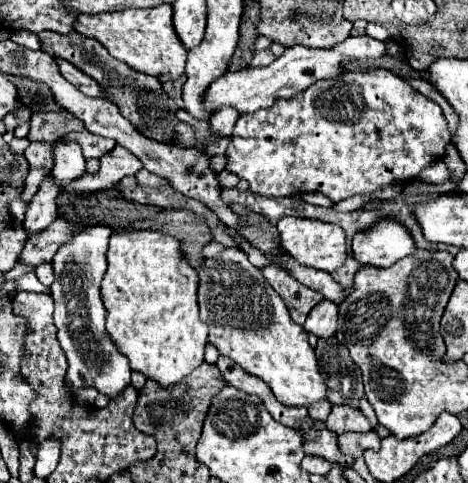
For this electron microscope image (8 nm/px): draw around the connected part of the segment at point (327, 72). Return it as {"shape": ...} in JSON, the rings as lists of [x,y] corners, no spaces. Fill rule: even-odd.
{"shape":[[[369,35],[349,37],[343,43],[337,43],[333,49],[311,49],[311,47],[295,45],[295,47],[289,47],[279,59],[275,59],[267,67],[257,67],[257,69],[247,67],[237,73],[227,71],[225,75],[215,79],[207,87],[207,91],[203,95],[203,105],[207,107],[209,113],[219,111],[221,107],[235,107],[241,115],[255,113],[259,109],[271,107],[281,97],[287,99],[295,93],[307,89],[309,85],[313,85],[319,79],[331,79],[331,77],[339,75],[343,71],[341,69],[343,59],[377,59],[381,55],[385,55],[385,45]]]}

